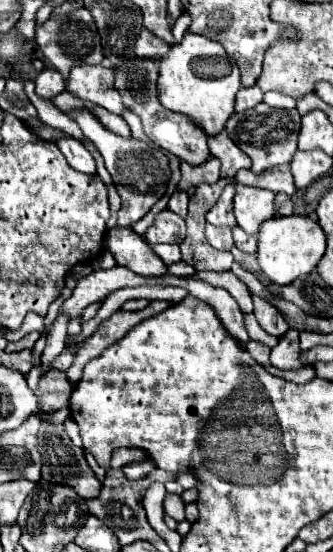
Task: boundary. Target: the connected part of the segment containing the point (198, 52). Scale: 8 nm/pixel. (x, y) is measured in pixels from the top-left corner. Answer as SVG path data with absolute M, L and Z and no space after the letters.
M186 33L184 39L170 47L170 53L160 61L158 75L158 99L176 113L188 115L194 125L200 125L206 135L224 131L228 117L234 113L234 99L240 83L240 71L236 61L224 51L224 47L204 35Z

